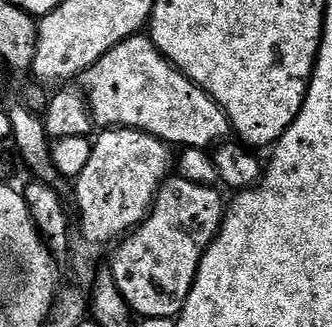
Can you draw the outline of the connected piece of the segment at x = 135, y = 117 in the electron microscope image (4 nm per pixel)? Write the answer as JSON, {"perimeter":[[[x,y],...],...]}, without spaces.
{"perimeter":[[[149,36],[124,39],[81,74],[81,81],[80,89],[95,126],[138,129],[182,149],[209,150],[231,136],[225,111],[195,81],[170,64]]]}

